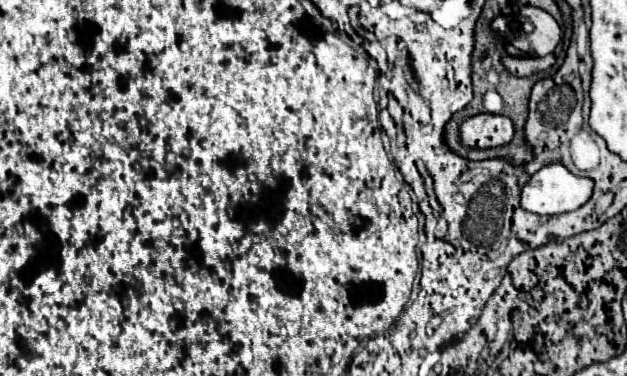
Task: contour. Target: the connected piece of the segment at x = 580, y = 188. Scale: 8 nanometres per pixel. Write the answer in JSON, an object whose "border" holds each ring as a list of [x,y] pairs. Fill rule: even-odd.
{"border":[[[562,163],[546,165],[538,173],[534,173],[524,185],[520,205],[522,209],[536,215],[560,215],[560,213],[568,213],[582,207],[592,197],[592,187],[594,187],[592,179],[572,175]]]}

